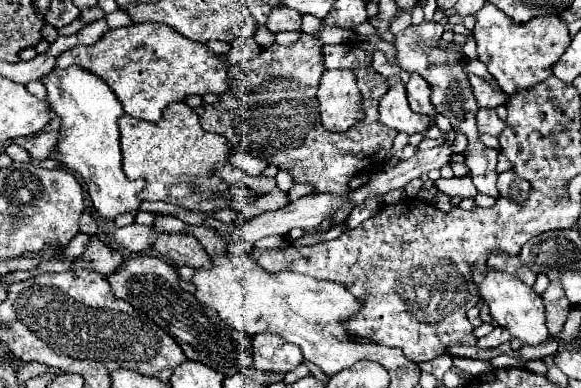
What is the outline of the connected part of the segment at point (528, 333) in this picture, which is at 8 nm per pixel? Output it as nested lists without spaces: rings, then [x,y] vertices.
[[[474,269],[472,277],[474,277],[474,283],[480,285],[478,287],[480,299],[488,305],[488,311],[490,311],[492,319],[502,329],[510,331],[510,335],[514,335],[516,339],[520,339],[526,345],[538,345],[538,343],[548,339],[544,301],[532,287],[522,283],[516,275],[510,275],[510,273],[504,273],[504,271],[496,271],[496,269],[486,269],[486,273],[478,273]]]

